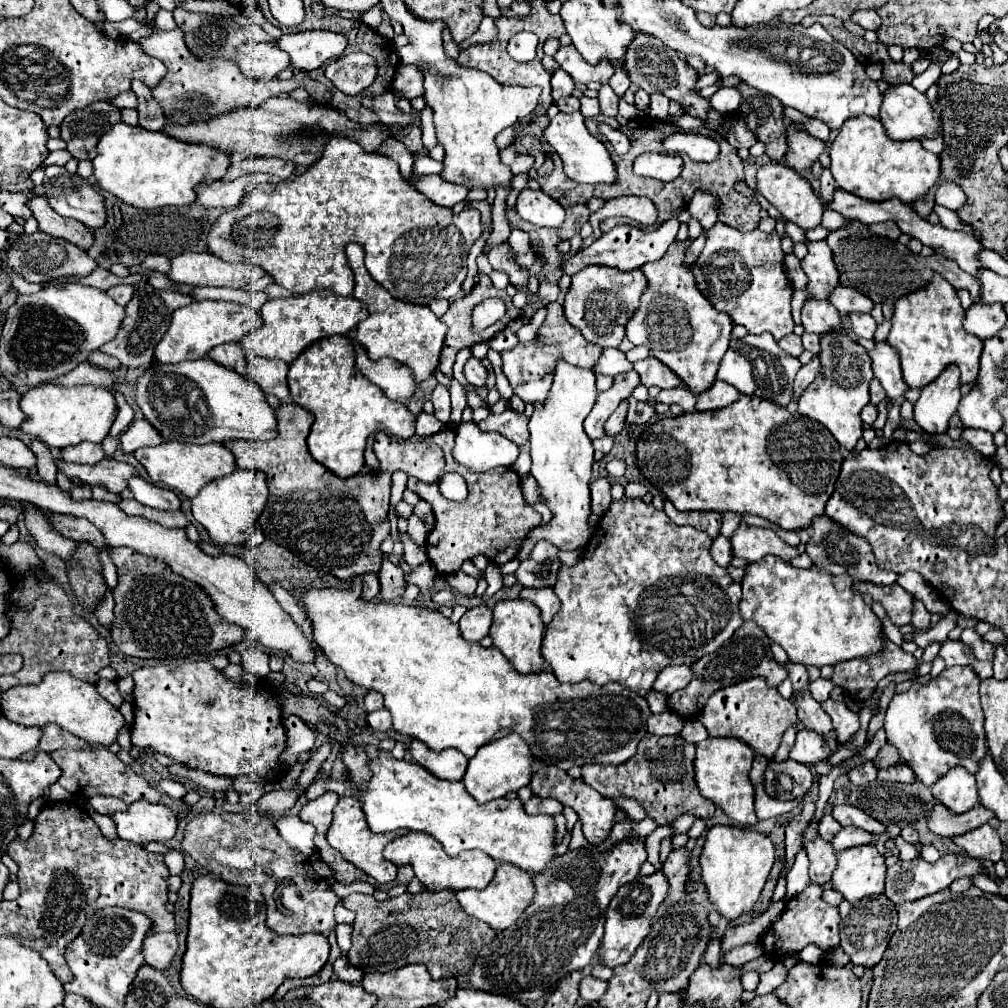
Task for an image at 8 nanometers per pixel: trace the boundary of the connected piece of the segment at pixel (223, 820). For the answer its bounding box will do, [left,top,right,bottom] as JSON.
[181,812,339,934]

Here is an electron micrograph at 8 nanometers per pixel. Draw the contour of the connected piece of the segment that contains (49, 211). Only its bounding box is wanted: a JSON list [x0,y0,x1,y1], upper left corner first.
[27,196,93,250]

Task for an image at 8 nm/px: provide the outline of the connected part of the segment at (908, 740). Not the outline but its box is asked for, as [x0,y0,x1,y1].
[885,666,985,786]

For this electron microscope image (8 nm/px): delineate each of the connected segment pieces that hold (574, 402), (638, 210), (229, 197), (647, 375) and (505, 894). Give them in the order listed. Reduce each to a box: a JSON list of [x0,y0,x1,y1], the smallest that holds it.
[[518,360,597,560],[588,196,657,238],[195,173,269,208],[633,356,683,390],[457,864,535,930]]

